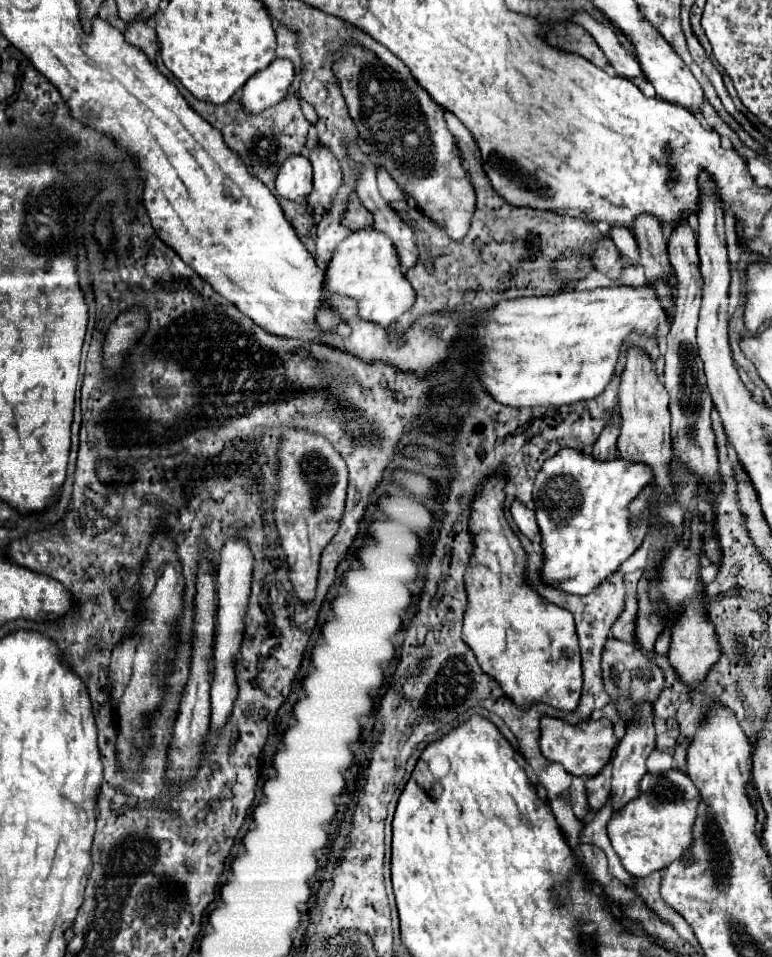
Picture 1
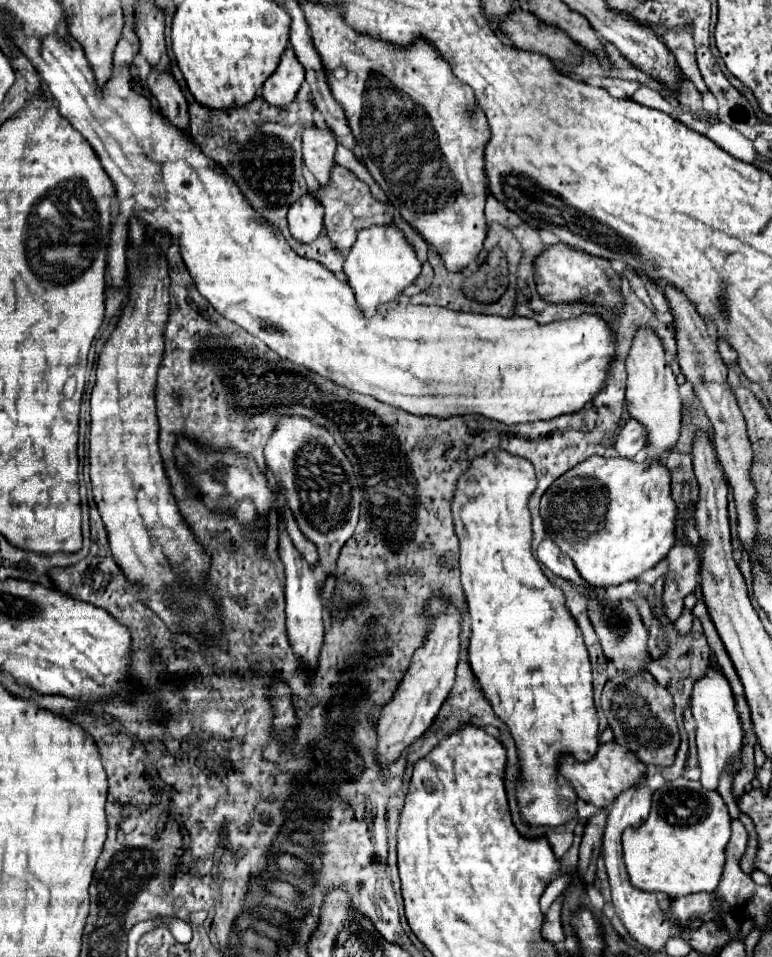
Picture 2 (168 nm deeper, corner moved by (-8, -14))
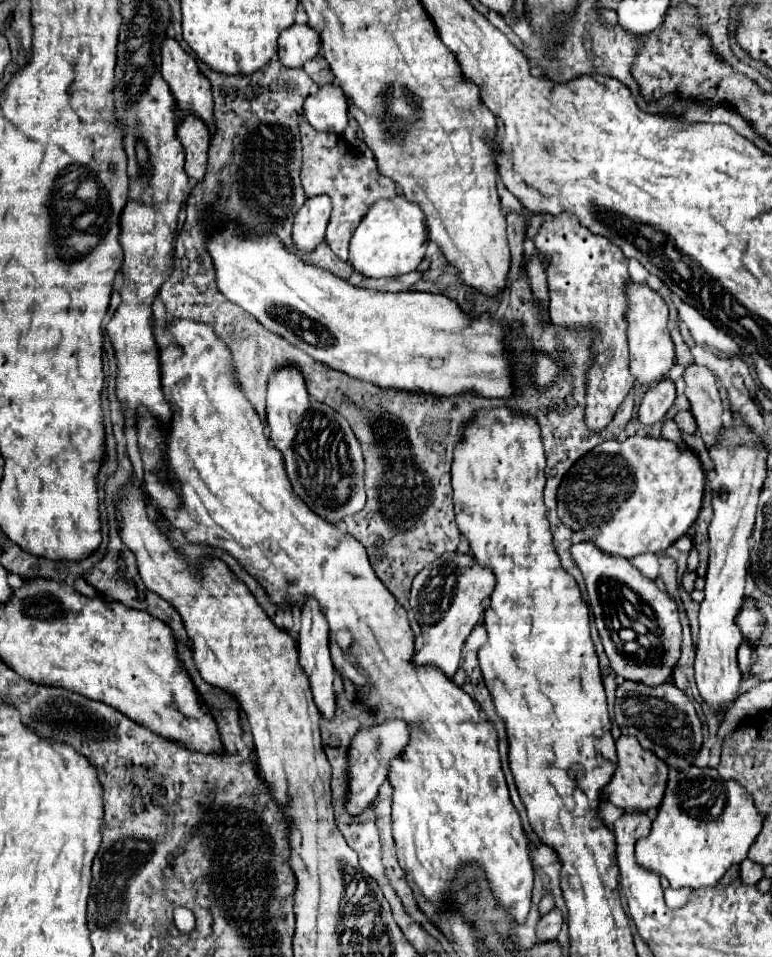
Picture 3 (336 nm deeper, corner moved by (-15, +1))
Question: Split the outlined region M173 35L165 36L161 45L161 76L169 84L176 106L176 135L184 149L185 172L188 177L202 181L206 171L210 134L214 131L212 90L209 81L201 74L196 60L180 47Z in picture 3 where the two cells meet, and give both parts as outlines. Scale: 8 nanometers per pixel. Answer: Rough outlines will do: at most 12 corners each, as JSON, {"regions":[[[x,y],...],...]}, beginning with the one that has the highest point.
{"regions":[[[173,35],[161,45],[161,76],[176,106],[214,131],[212,90]],[[174,107],[185,172],[202,181],[209,126],[195,113]]]}

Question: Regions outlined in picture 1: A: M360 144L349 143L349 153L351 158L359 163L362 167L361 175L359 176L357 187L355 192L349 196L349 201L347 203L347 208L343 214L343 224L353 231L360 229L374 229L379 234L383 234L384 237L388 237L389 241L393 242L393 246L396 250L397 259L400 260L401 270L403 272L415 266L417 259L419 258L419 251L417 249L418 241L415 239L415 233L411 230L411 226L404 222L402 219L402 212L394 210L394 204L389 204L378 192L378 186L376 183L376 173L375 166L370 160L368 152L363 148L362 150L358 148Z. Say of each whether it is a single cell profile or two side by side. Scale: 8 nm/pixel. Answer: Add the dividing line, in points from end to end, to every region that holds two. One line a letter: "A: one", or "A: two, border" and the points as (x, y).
A: two, border (354, 193), (372, 216), (371, 228)

